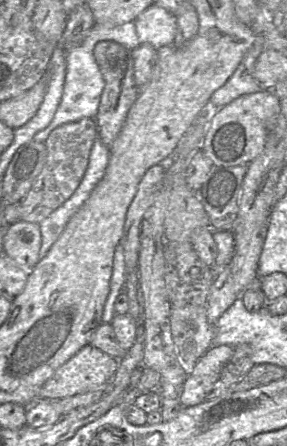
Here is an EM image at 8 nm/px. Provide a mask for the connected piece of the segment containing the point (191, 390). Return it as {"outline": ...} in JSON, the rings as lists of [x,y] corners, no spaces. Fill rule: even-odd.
{"outline":[[[230,345],[212,346],[198,361],[193,371],[187,375],[179,400],[183,407],[195,406],[206,400],[213,384],[220,379],[223,367],[233,357],[235,348]]]}

